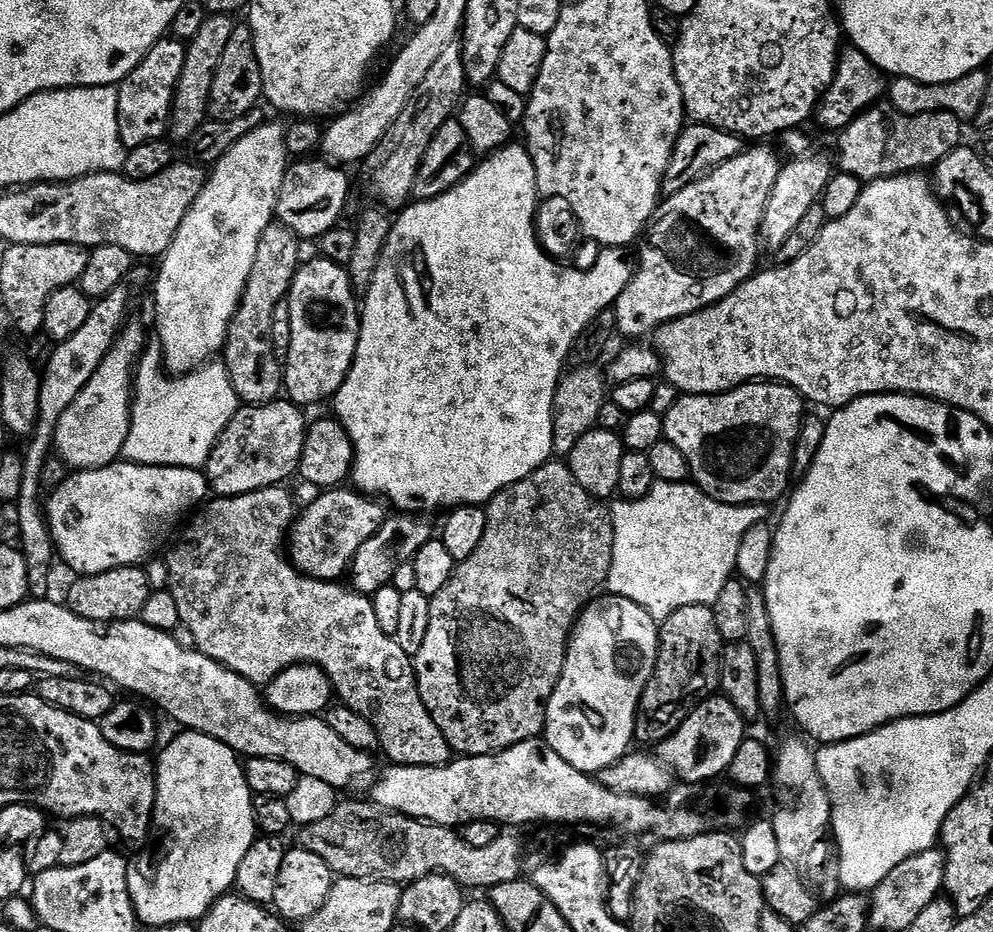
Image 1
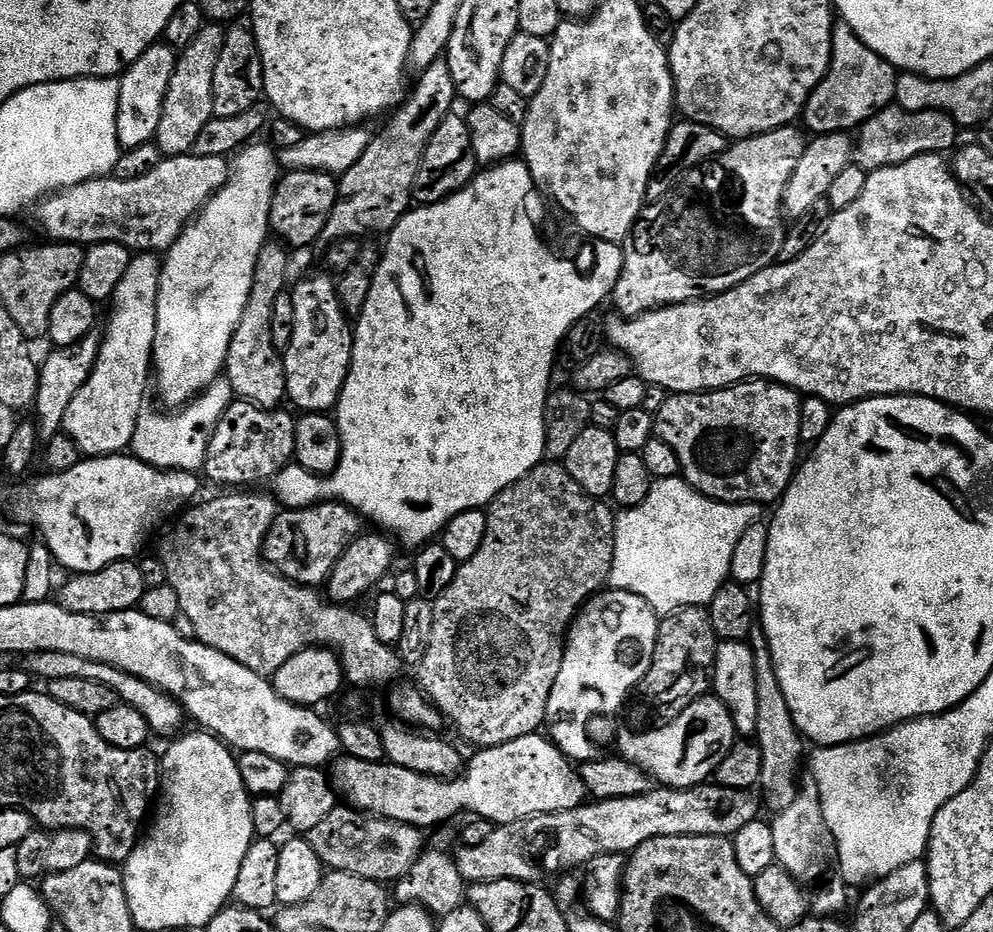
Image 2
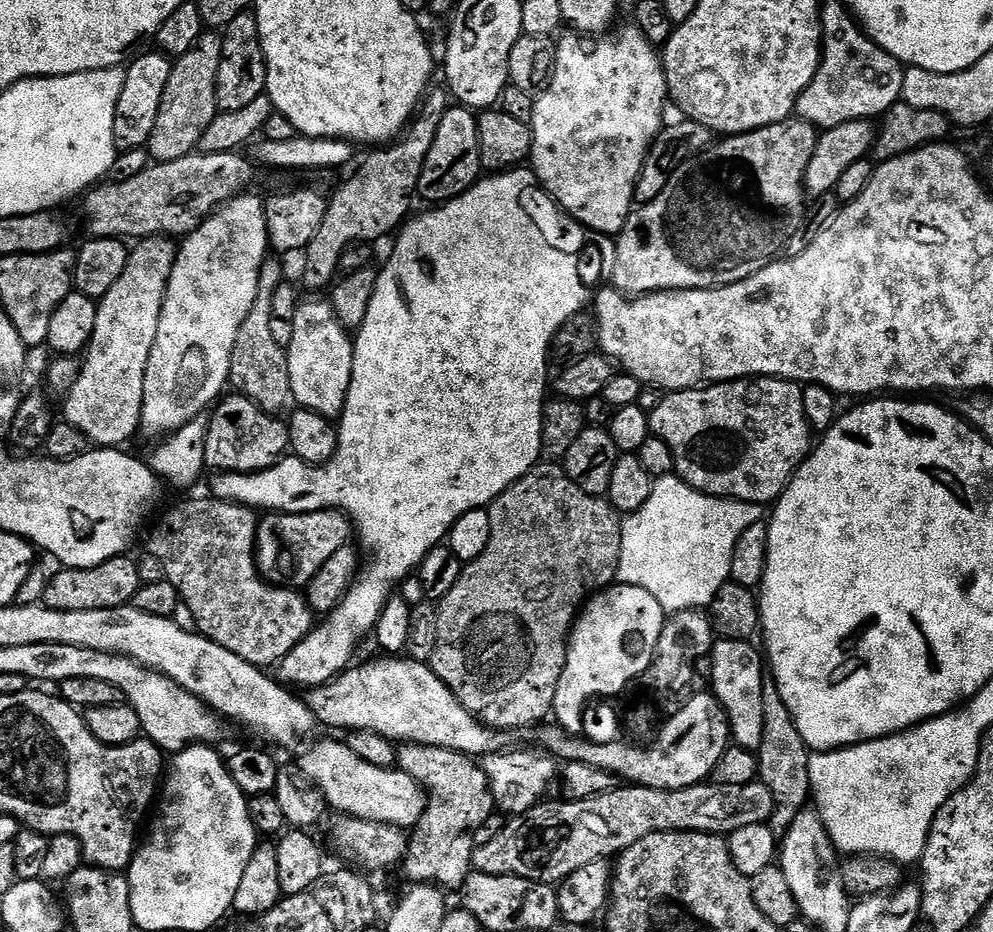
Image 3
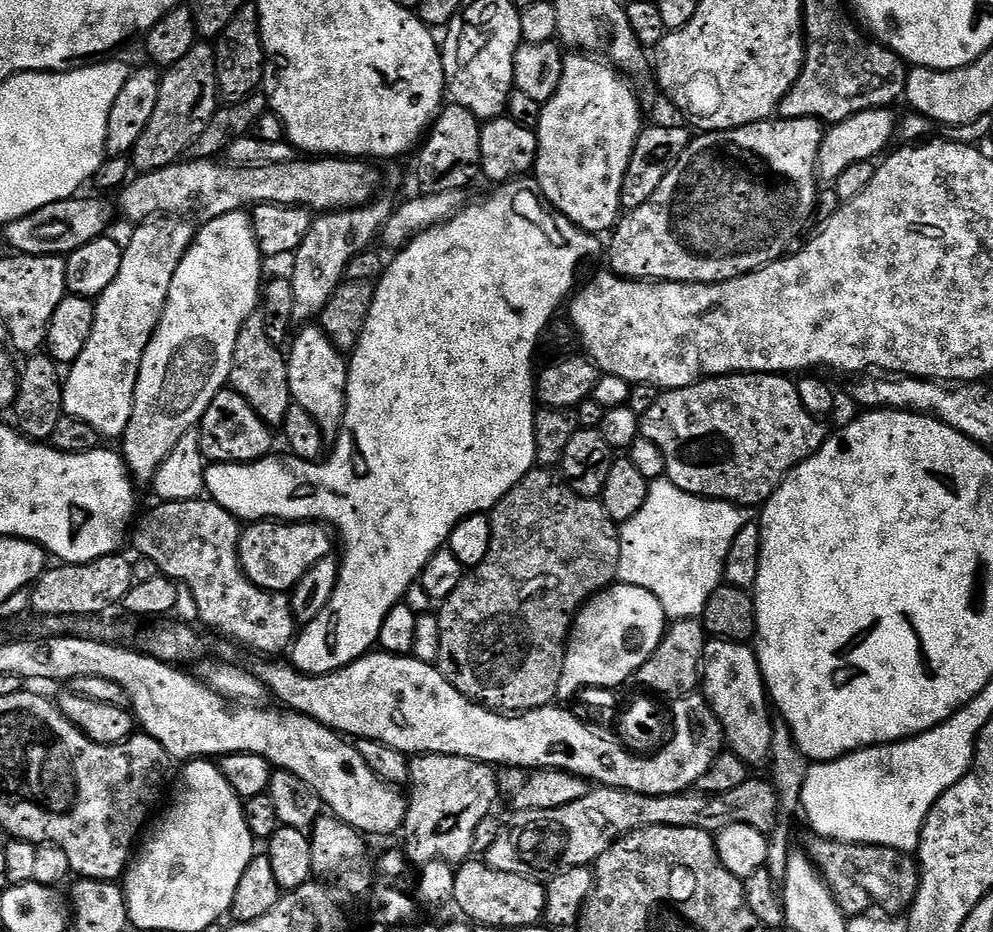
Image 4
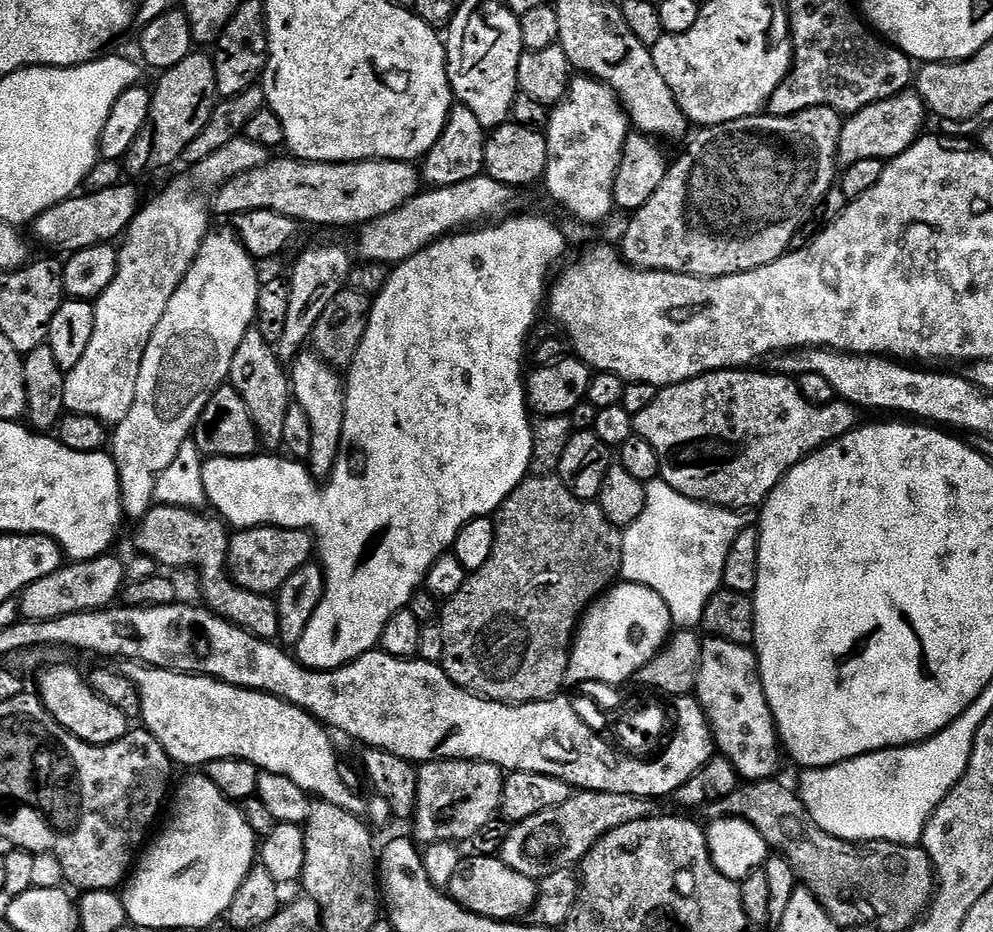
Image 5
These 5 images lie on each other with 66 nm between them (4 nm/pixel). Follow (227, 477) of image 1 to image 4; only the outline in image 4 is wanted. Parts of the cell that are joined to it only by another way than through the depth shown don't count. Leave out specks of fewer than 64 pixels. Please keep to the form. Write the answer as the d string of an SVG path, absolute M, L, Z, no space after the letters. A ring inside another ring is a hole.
M228 386L214 394L214 402L206 406L206 414L202 414L198 431L204 459L213 464L253 464L273 451L273 429L262 422L258 414L254 414L246 398L242 398Z

